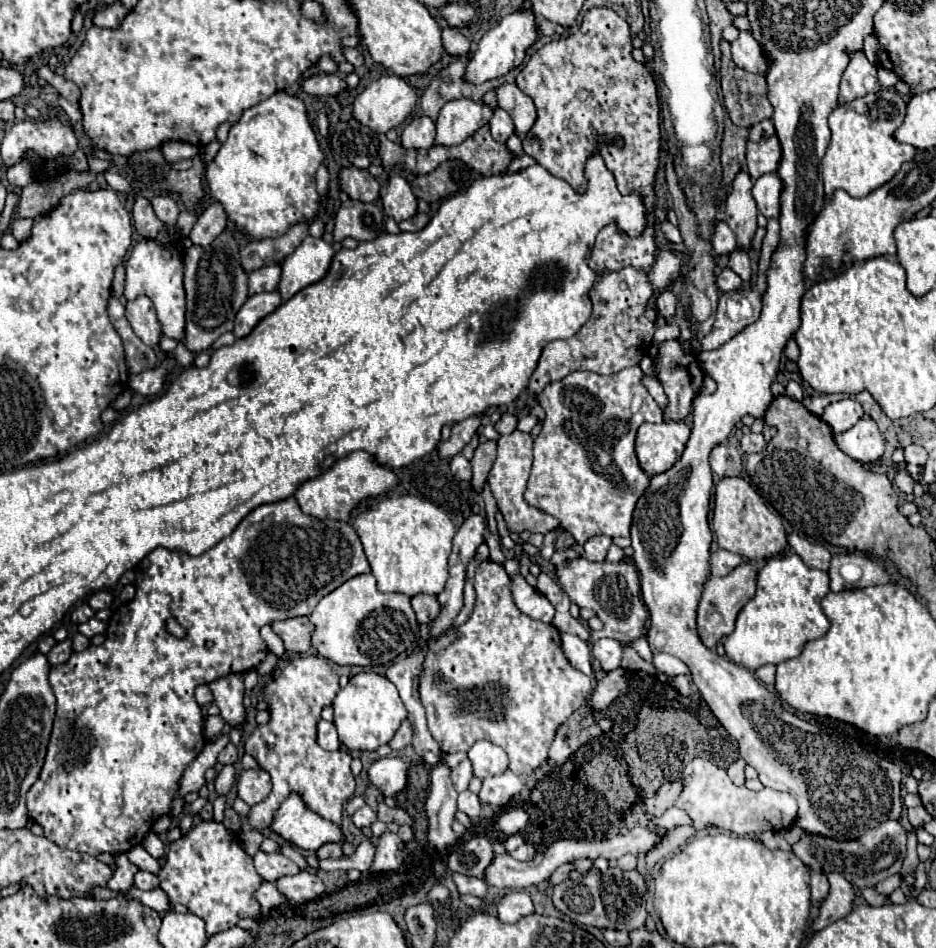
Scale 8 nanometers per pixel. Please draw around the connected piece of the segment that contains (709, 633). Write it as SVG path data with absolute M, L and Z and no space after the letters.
M744 562L738 568L734 568L734 572L730 572L730 576L724 576L724 578L712 576L706 582L700 604L698 604L698 622L696 622L698 636L706 648L714 650L716 644L720 642L720 638L734 630L738 612L754 596L754 592L756 592L756 568L750 562Z

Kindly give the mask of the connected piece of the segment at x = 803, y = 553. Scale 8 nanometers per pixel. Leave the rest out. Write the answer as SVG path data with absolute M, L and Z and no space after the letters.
M790 533L790 536L788 536L788 544L804 560L806 566L828 572L831 553L827 547L822 544L810 544L808 538L797 533Z

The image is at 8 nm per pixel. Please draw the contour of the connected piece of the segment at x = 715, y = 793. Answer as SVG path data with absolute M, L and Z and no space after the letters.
M694 758L690 764L686 764L682 780L684 780L684 790L676 806L684 808L690 814L696 830L702 830L708 824L712 824L716 828L730 830L734 834L756 836L758 832L764 832L764 830L782 830L794 824L794 818L796 818L794 796L790 796L788 792L772 790L772 788L764 788L760 792L748 790L746 786L738 788L732 784L726 770L718 768L708 760Z

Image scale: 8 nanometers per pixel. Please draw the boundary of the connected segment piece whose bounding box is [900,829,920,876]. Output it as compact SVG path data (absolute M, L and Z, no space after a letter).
M914 829L912 832L907 834L907 852L900 872L903 876L914 872L920 862L917 854L918 842L916 831L917 829Z

